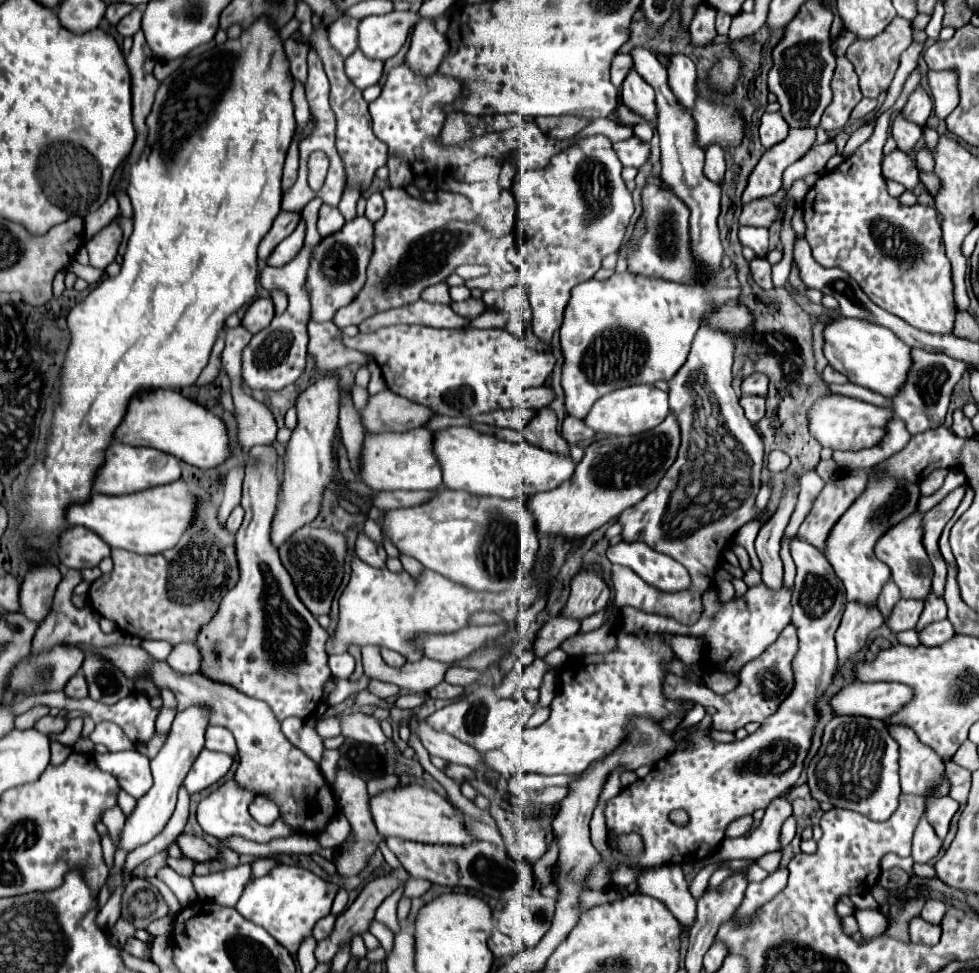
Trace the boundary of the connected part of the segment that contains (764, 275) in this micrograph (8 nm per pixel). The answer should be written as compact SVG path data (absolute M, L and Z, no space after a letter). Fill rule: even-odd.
M753 258L749 262L751 268L751 276L755 280L757 286L761 286L763 290L771 290L773 282L771 282L771 264L765 258Z

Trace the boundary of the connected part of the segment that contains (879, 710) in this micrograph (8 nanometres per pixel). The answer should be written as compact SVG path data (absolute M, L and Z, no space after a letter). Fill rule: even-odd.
M851 682L843 686L833 698L831 708L837 716L867 716L887 720L903 704L909 702L913 692L905 684L895 682Z

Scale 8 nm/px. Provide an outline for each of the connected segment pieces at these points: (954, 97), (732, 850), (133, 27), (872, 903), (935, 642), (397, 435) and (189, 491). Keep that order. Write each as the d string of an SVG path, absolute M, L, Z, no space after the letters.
M951 70L943 72L927 72L927 82L931 88L931 96L935 102L937 116L945 118L957 104L959 104L959 92L957 92L957 80Z
M787 798L773 800L767 806L761 824L755 830L751 830L747 836L723 840L721 846L717 848L717 852L710 858L698 862L692 874L685 879L690 883L702 867L711 863L721 860L733 860L733 858L757 860L757 858L761 858L767 852L781 850L779 841L781 827L789 814L791 814L791 804L787 802Z
M141 6L133 8L133 12L127 14L127 16L117 24L117 32L119 32L121 36L133 36L133 34L141 28L141 16L143 16Z
M868 893L864 895L852 895L850 899L858 909L878 909L879 905L874 897Z
M941 620L941 622L933 622L929 626L925 626L919 632L919 642L923 646L939 646L943 642L947 642L949 638L955 636L953 626L949 624L949 620Z
M413 428L413 432L385 432L367 434L361 448L359 478L371 490L437 490L441 480L441 468L431 452L433 432L425 428Z
M177 480L125 496L93 492L89 504L73 504L73 508L69 508L69 524L85 526L91 532L97 532L111 548L123 548L137 554L161 554L179 542L181 534L195 518L195 508L197 492L183 480Z

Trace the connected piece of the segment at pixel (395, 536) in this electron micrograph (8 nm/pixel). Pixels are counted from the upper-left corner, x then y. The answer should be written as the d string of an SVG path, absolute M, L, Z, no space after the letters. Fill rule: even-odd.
M439 488L433 500L419 504L417 508L383 512L379 524L399 552L471 590L509 590L519 576L533 568L535 554L539 550L535 520L527 508L525 496L505 500ZM499 524L503 524L505 530L509 528L507 536L499 532Z

